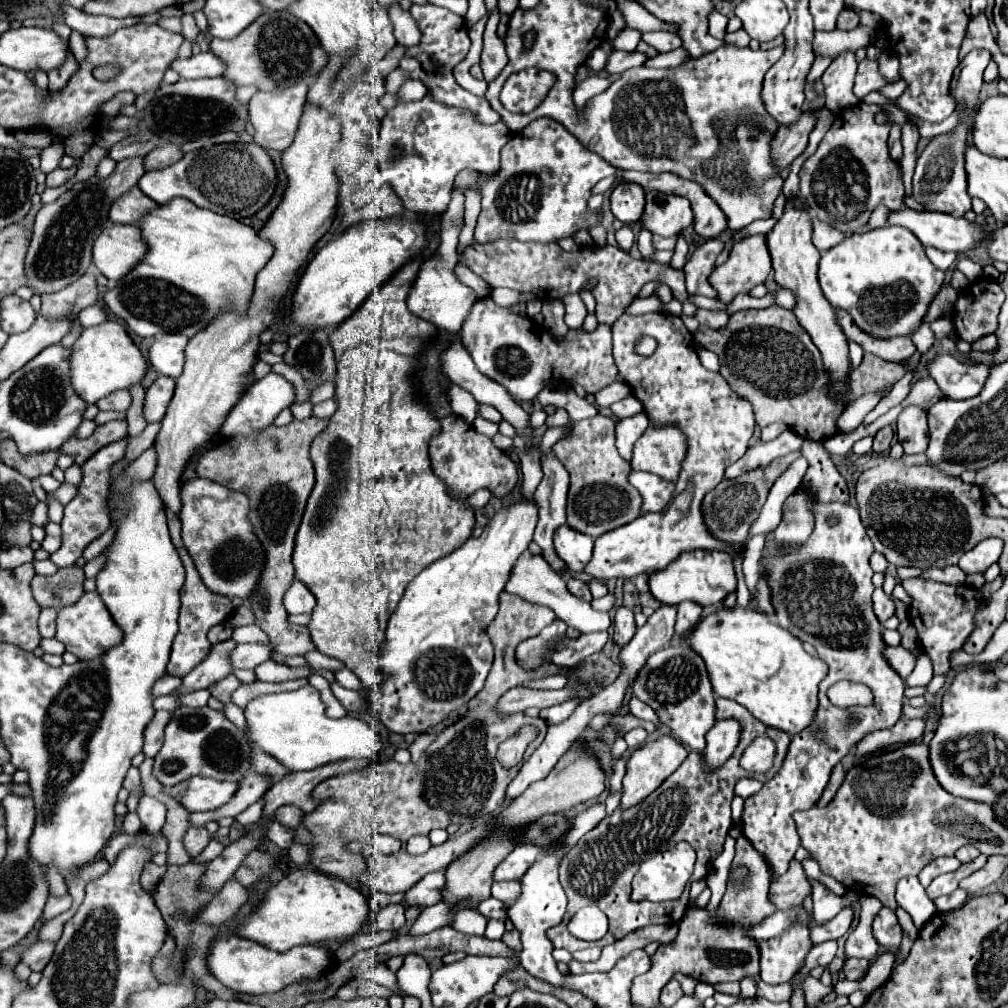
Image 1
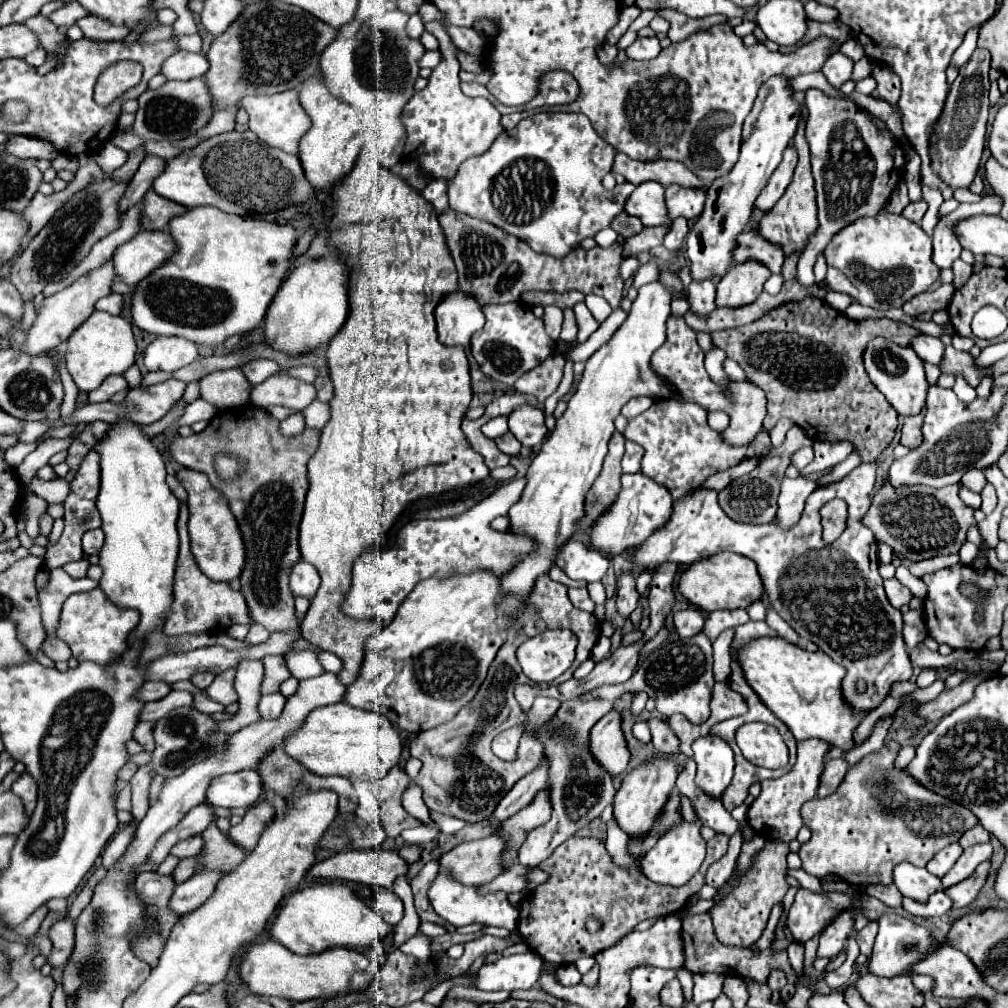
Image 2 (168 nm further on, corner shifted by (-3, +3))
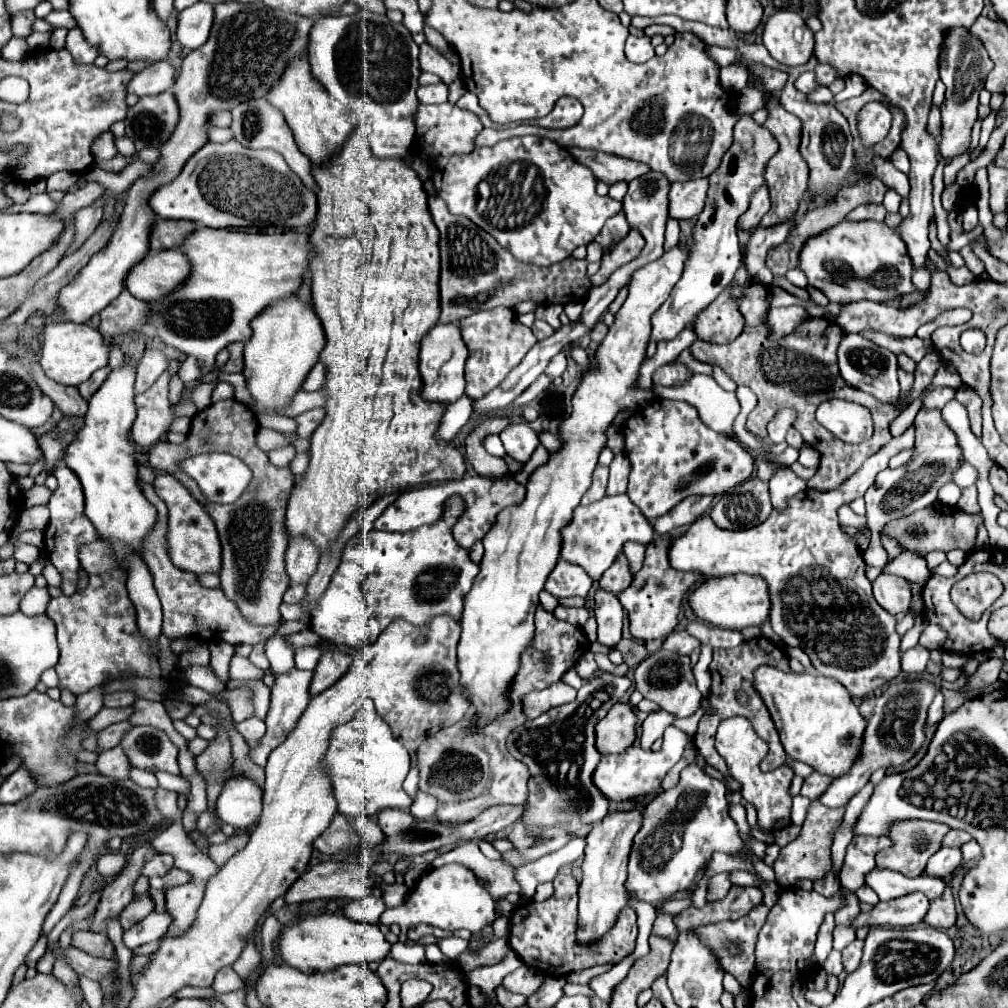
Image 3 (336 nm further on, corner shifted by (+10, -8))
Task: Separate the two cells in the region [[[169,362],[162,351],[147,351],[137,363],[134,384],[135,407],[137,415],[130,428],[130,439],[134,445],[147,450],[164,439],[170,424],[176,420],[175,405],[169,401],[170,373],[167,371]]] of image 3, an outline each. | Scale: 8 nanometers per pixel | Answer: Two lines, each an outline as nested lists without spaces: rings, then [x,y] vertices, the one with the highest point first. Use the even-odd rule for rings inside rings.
[[[147,351],[137,363],[135,394],[142,394],[168,369],[169,362],[162,351]]]
[[[162,373],[145,393],[135,394],[137,415],[130,428],[134,445],[147,450],[164,439],[170,424],[176,420],[175,405],[169,401],[170,373]]]

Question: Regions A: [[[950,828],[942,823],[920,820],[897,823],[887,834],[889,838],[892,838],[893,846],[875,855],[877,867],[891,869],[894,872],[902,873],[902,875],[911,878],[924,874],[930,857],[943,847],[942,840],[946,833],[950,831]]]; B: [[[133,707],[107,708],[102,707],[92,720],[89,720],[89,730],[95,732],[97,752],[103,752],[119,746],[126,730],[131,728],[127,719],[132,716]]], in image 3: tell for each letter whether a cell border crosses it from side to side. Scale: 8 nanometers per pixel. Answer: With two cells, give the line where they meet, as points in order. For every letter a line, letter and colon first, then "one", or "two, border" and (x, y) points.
A: one
B: two, border (126, 720), (106, 725), (96, 735)

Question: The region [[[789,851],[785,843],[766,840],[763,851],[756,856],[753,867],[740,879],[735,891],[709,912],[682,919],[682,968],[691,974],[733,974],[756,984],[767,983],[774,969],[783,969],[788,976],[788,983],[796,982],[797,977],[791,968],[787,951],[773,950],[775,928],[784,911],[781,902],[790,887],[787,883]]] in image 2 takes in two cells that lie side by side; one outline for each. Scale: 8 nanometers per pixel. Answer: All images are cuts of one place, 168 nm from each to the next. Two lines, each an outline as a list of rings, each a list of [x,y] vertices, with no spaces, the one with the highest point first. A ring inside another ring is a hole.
[[[766,840],[763,851],[756,856],[753,867],[750,867],[746,875],[740,879],[735,891],[731,892],[722,903],[711,908],[710,914],[718,940],[730,946],[749,947],[760,938],[771,909],[783,902],[790,887],[787,883],[789,851],[789,846],[785,843]]]
[[[781,903],[773,906],[763,933],[756,942],[749,947],[730,946],[718,940],[714,931],[714,923],[710,911],[704,914],[684,917],[682,919],[681,940],[684,954],[682,968],[691,972],[691,974],[704,974],[714,972],[720,975],[740,976],[744,979],[752,980],[756,984],[765,984],[768,982],[770,973],[774,969],[783,969],[788,976],[788,983],[796,982],[796,974],[791,968],[786,950],[773,950],[775,940],[775,928],[783,912]]]

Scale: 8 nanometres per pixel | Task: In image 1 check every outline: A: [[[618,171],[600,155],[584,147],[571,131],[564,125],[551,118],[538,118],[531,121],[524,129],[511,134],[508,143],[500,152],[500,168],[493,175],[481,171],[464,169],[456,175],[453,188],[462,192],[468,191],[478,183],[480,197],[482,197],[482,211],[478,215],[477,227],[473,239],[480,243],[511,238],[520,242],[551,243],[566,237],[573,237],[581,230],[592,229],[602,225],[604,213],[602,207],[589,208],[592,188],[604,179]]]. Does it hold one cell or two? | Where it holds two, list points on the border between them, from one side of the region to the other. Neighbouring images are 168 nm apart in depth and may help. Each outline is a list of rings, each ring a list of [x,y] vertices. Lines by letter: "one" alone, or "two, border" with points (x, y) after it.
A: one

